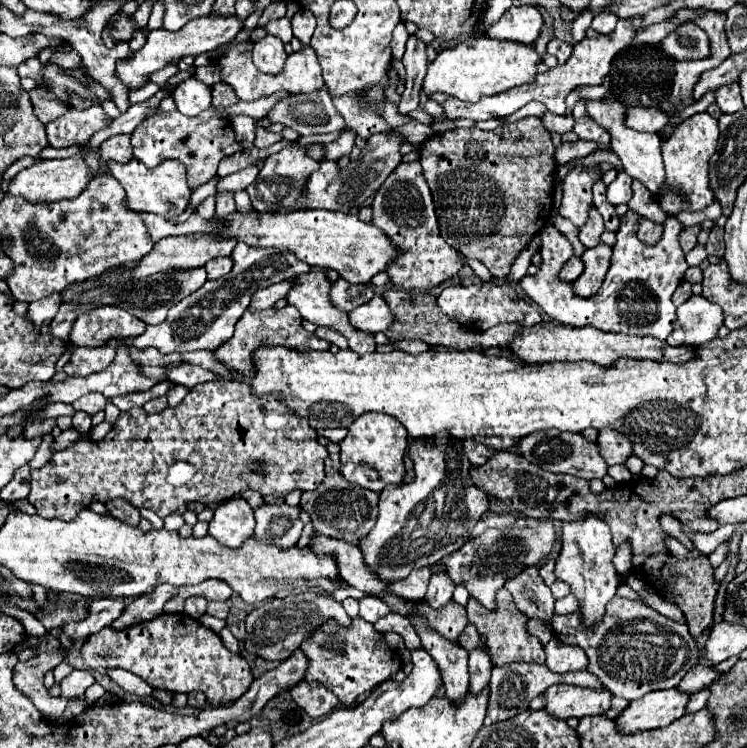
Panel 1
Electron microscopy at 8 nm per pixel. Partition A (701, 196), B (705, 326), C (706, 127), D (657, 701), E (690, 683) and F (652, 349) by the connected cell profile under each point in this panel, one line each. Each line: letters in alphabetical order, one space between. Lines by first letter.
A C
B
D
E
F

